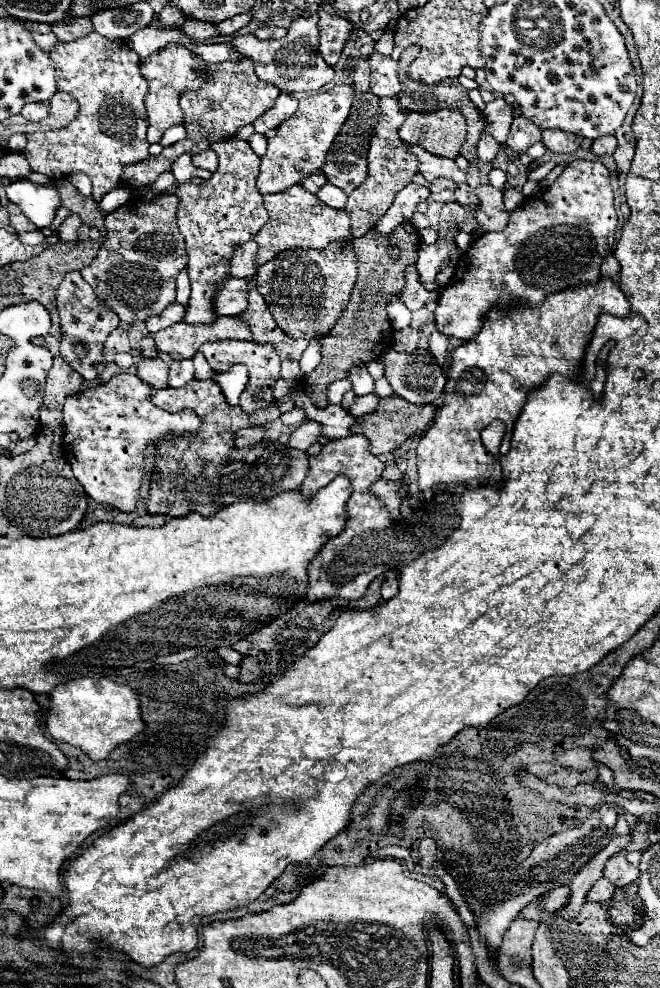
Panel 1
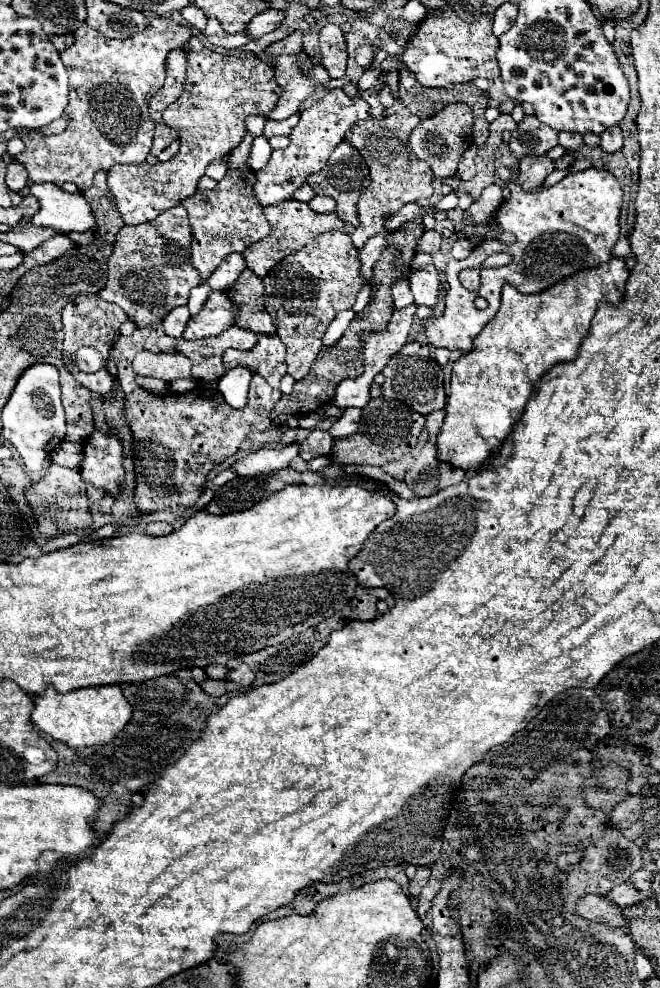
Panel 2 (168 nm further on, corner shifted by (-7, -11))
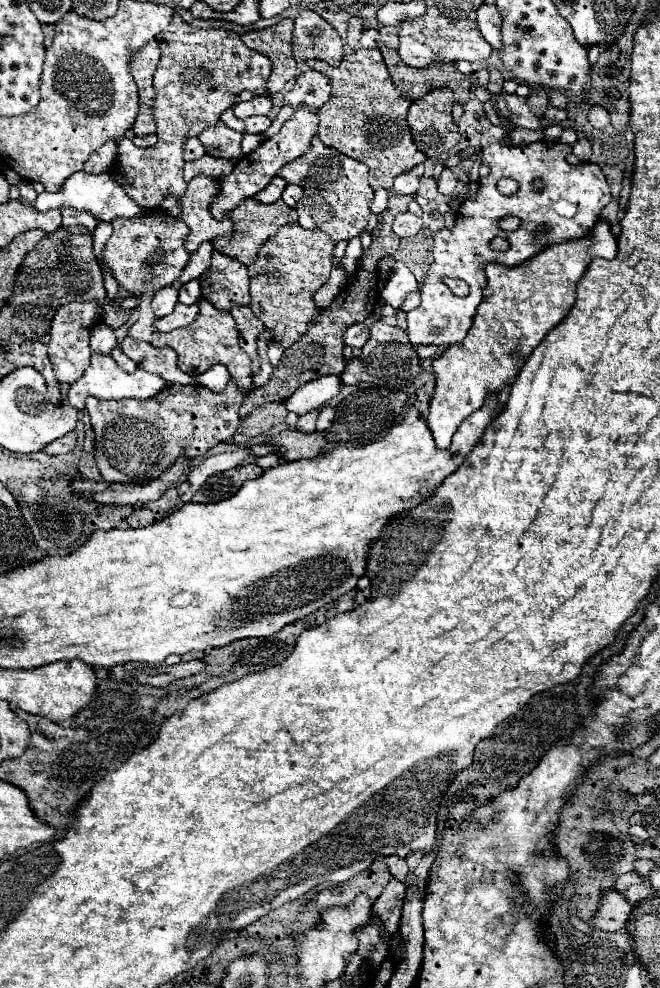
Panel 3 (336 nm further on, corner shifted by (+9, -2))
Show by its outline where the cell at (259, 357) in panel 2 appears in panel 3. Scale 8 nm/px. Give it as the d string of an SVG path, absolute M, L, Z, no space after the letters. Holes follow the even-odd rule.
M232 306L230 314L236 320L240 346L252 358L252 370L256 372L260 368L260 360L258 360L258 354L256 354L256 340L258 340L260 332L264 330L264 324L254 316L250 306Z

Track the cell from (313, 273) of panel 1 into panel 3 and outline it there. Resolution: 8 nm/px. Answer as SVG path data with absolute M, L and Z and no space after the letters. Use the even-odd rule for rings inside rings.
M288 224L282 226L268 242L264 242L256 254L256 260L252 266L248 266L250 272L250 298L252 298L252 310L264 326L274 330L274 340L280 342L284 348L292 346L310 326L314 320L318 308L314 304L314 292L330 278L332 270L332 250L334 242L324 234L322 230L304 230L300 224Z

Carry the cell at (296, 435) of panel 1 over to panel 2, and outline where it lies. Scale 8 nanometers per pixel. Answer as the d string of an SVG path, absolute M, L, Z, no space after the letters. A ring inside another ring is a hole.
M300 443L286 445L282 449L258 449L250 451L230 467L238 471L238 475L258 475L258 473L274 473L278 469L284 469L300 455Z

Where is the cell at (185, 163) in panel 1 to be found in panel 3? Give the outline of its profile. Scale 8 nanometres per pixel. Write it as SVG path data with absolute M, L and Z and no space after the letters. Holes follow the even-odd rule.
M205 155L196 162L186 162L184 166L184 180L190 182L194 176L204 174L213 178L228 176L234 169L235 164L224 158L214 158Z

